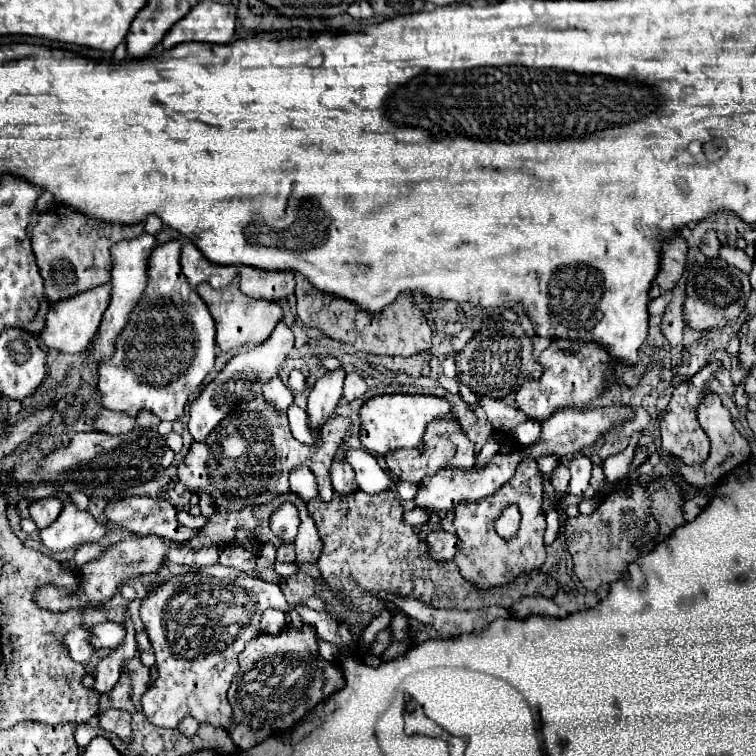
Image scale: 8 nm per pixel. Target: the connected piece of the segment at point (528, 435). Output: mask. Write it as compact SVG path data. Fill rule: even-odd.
M524 421L522 425L518 425L512 430L512 436L518 443L524 446L536 443L540 437L540 423L536 421Z

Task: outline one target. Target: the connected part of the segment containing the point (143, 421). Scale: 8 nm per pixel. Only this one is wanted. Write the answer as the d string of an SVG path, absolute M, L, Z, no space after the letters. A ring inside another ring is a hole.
M140 411L138 417L136 417L136 423L142 425L142 427L154 427L156 429L158 423L160 423L160 419L154 413L150 413L150 411Z

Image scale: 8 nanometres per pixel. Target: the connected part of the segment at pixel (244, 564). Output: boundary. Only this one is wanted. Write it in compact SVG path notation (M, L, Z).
M230 545L230 547L220 549L220 565L252 573L256 569L256 557L252 551L244 549L240 545Z

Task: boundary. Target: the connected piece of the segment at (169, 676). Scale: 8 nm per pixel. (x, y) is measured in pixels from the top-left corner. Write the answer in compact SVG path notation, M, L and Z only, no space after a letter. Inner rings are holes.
M190 573L172 577L164 585L152 589L146 599L142 599L140 607L140 617L158 665L158 679L142 697L142 711L150 723L176 729L186 715L192 715L200 723L210 723L226 731L234 729L236 735L246 735L248 739L242 739L238 743L240 747L252 749L260 743L260 733L252 733L252 729L232 723L226 691L240 669L238 655L244 651L244 645L258 635L262 611L268 607L284 613L290 611L290 605L276 583L254 577L220 581L216 577Z

